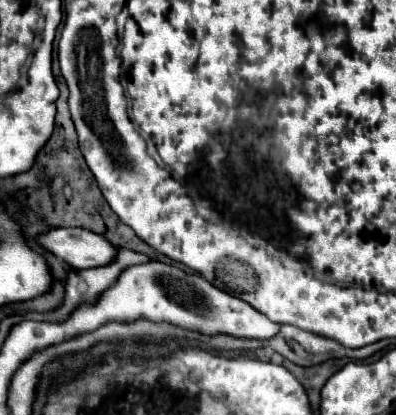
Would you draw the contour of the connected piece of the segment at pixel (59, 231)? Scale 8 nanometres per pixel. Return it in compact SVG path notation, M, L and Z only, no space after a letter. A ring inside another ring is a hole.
M55 228L39 236L39 244L77 270L111 264L117 256L117 248L105 236L83 228Z

